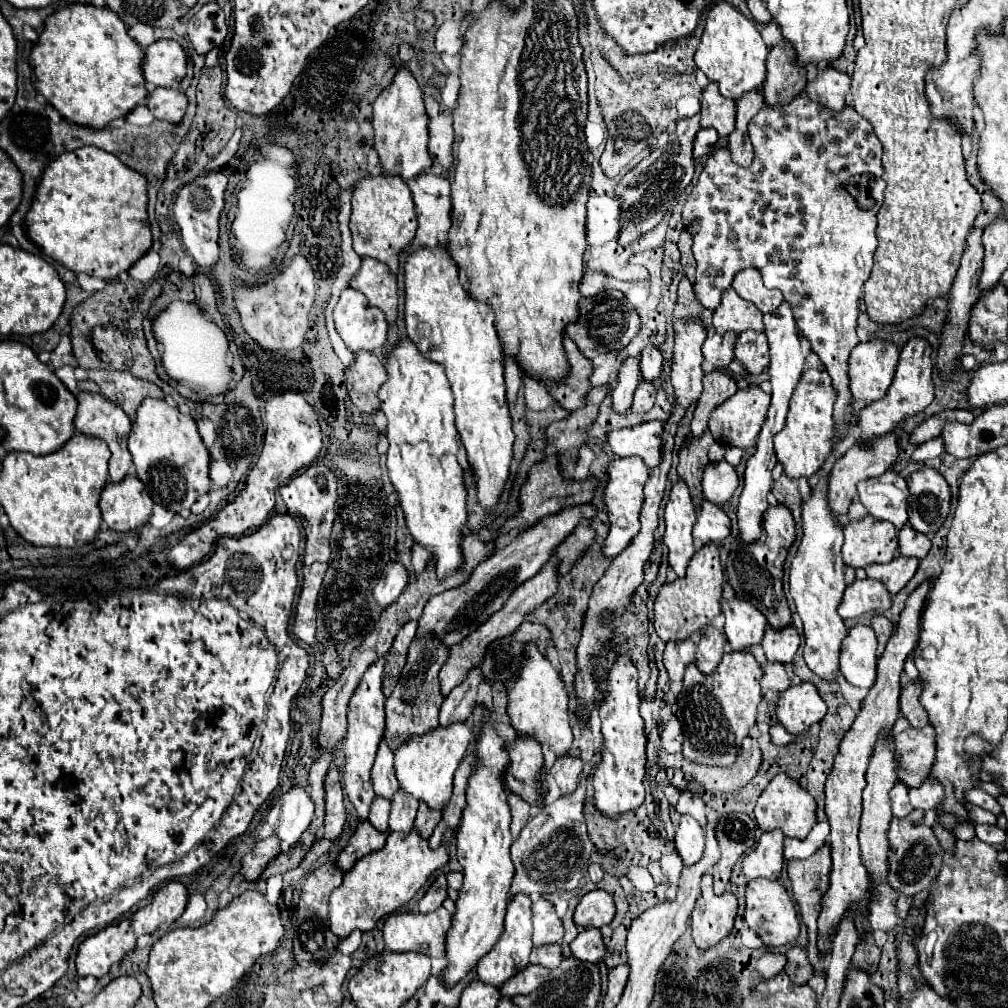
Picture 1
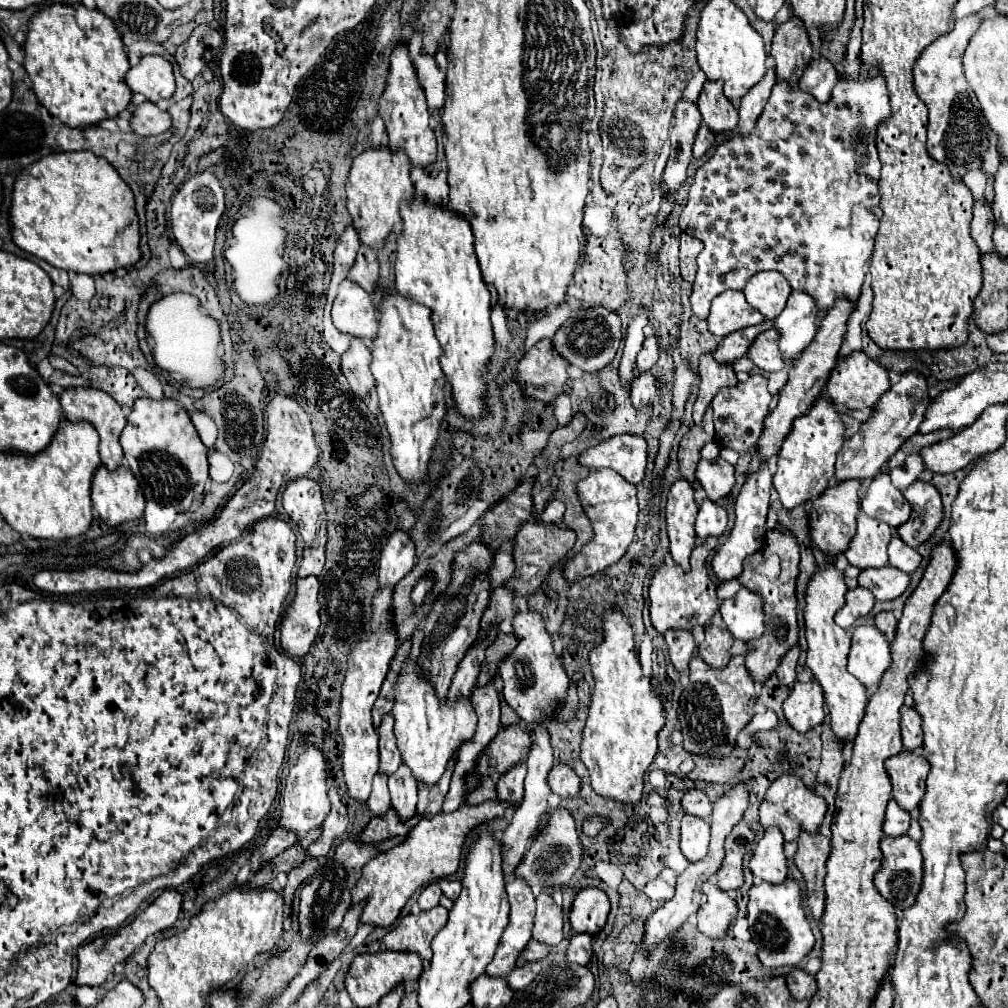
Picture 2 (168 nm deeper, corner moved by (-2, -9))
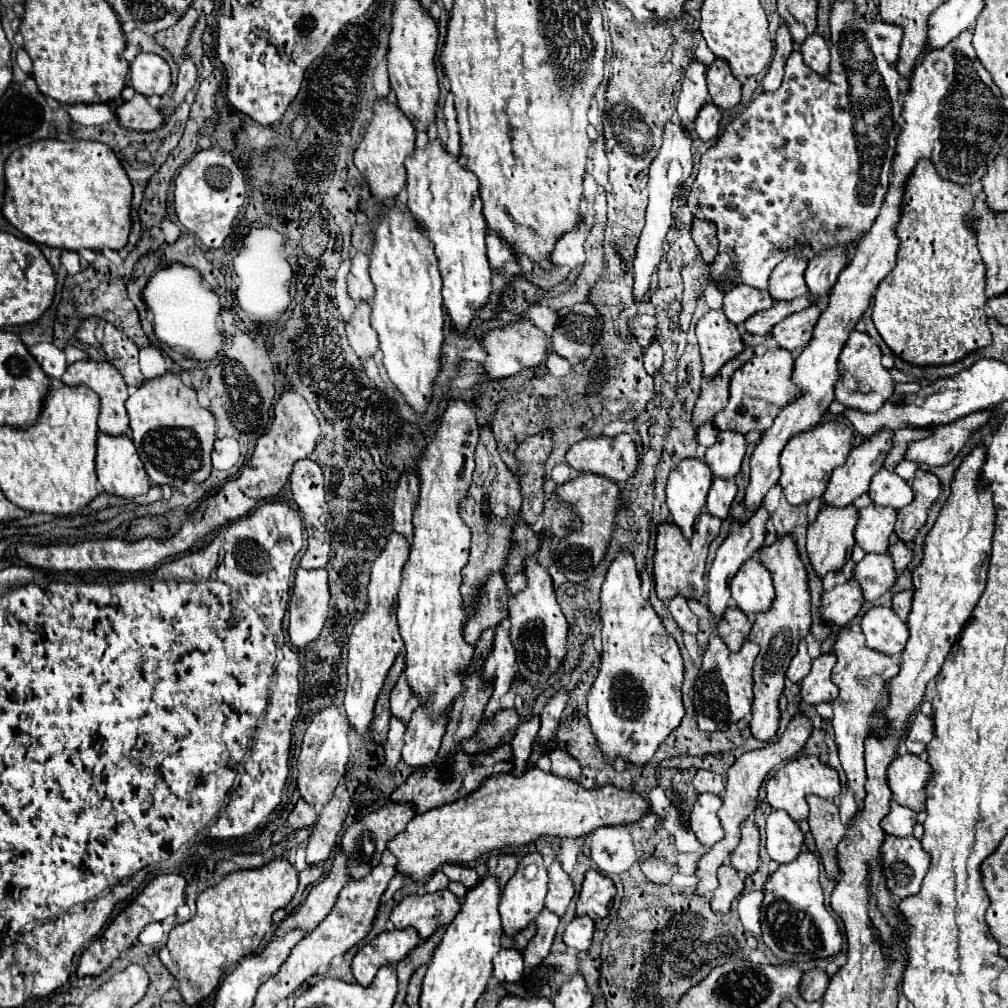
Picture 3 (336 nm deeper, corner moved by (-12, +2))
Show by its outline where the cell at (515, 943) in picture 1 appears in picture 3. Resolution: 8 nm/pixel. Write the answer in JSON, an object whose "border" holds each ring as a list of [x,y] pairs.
{"border":[[[539,852],[525,854],[519,860],[515,876],[507,882],[501,900],[499,900],[499,916],[503,922],[503,930],[507,936],[517,934],[521,928],[525,928],[529,922],[537,918],[537,914],[544,908],[545,894],[547,894],[547,868],[543,864],[543,856]]]}

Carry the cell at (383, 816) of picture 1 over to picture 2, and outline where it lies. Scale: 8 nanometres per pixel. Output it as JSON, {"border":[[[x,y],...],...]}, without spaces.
{"border":[[[377,775],[373,779],[373,791],[371,797],[367,801],[373,817],[379,817],[379,813],[387,813],[387,809],[391,809],[391,801],[389,801],[389,789],[387,789],[387,777],[385,775]]]}

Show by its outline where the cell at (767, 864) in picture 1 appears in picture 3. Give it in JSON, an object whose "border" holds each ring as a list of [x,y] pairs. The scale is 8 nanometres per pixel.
{"border":[[[773,810],[767,816],[765,832],[767,832],[767,852],[775,862],[787,864],[797,858],[805,842],[805,834],[785,810]]]}

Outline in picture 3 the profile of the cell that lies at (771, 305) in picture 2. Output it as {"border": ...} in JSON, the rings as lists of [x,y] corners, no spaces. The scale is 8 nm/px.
{"border":[[[787,256],[783,262],[779,262],[769,278],[771,298],[773,300],[793,300],[797,296],[805,296],[809,292],[803,280],[805,268],[807,268],[805,258]]]}

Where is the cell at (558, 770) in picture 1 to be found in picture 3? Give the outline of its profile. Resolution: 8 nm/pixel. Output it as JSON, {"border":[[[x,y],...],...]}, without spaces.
{"border":[[[551,750],[549,752],[549,760],[551,760],[551,770],[555,776],[563,776],[569,780],[579,780],[581,776],[581,766],[579,762],[565,750]]]}

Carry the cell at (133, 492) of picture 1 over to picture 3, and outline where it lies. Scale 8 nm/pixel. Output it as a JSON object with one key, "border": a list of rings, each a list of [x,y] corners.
{"border":[[[99,432],[97,436],[97,456],[95,456],[95,468],[97,468],[97,480],[103,486],[105,492],[111,494],[119,494],[119,496],[127,496],[127,498],[135,498],[135,496],[143,496],[147,494],[151,482],[149,476],[145,474],[143,462],[139,460],[139,454],[131,442],[131,438],[127,434],[103,434]]]}

